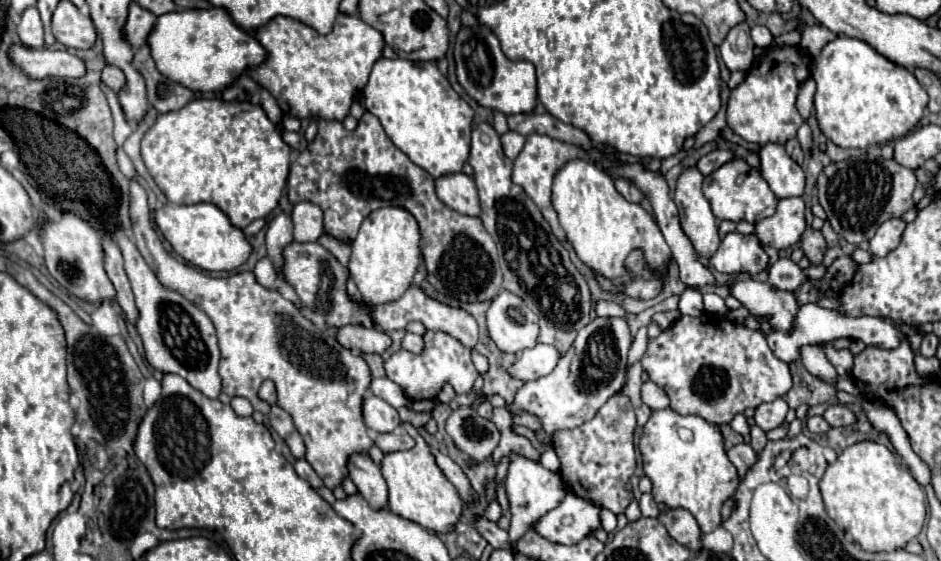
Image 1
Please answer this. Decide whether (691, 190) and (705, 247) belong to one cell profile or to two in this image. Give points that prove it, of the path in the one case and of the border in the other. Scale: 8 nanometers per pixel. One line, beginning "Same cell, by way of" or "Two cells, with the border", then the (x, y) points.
Same cell, by way of (704, 219)

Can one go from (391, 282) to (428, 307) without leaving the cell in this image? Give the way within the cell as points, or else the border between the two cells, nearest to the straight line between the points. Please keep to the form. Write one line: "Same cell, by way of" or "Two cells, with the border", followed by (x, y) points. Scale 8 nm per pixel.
Two cells, with the border (370, 308), (399, 300), (406, 293), (406, 290), (408, 290), (408, 288), (410, 288), (412, 284)

